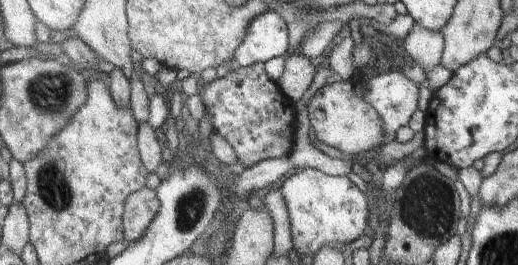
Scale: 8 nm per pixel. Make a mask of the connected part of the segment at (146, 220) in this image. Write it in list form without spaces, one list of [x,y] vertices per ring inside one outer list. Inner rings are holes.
[[[143,188],[131,193],[124,203],[122,222],[124,225],[124,242],[135,243],[143,237],[151,220],[155,219],[159,211],[159,199],[155,191],[150,188]]]

